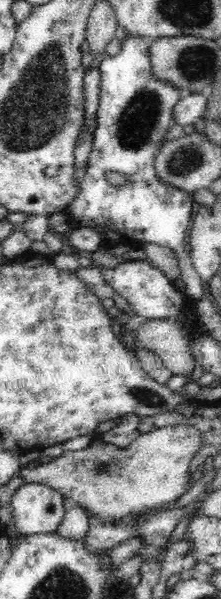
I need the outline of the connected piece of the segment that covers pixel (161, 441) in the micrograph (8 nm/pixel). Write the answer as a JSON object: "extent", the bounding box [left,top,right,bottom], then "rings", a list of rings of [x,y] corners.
{"extent":[18,425,201,526],"rings":[[[188,425],[167,426],[139,434],[126,447],[118,447],[115,443],[98,443],[94,439],[87,449],[68,452],[68,455],[61,455],[54,459],[44,459],[34,469],[27,467],[18,472],[24,484],[26,482],[41,482],[42,485],[48,485],[73,501],[75,505],[90,511],[98,521],[114,526],[120,519],[124,519],[128,515],[144,513],[144,510],[152,508],[160,508],[161,511],[165,505],[176,501],[180,495],[184,495],[189,490],[188,469],[190,469],[190,464],[201,444],[201,433],[194,427]]]}

